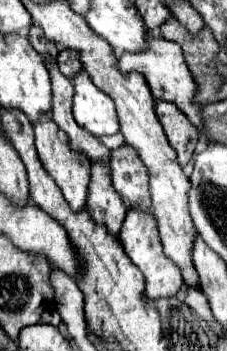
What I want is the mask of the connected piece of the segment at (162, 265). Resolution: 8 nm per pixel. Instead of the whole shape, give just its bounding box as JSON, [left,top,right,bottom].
[119,212,183,300]

